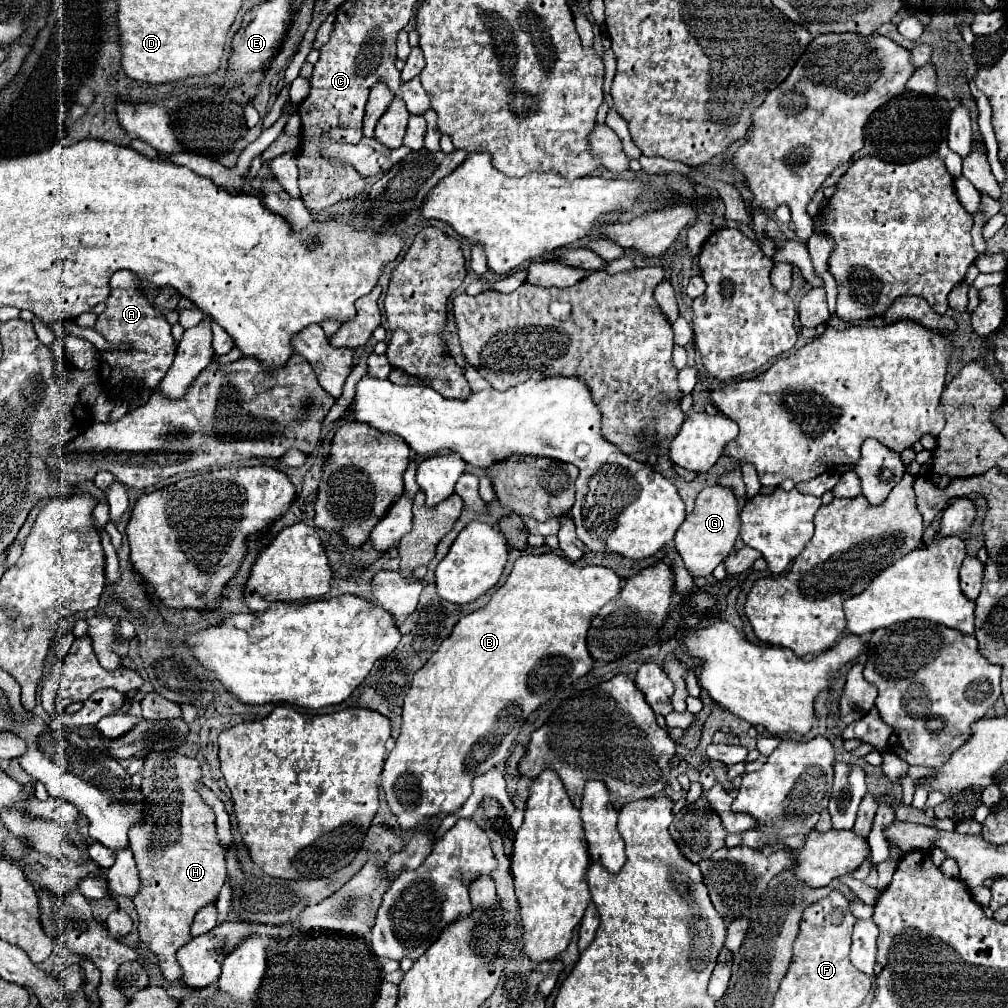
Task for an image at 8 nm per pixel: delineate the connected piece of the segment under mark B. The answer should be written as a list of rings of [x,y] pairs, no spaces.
[[[553,552],[547,554],[525,554],[521,558],[517,558],[507,582],[491,596],[489,604],[485,608],[479,608],[467,616],[463,616],[453,632],[449,634],[449,638],[439,646],[439,650],[429,658],[429,662],[425,662],[413,676],[411,688],[403,700],[403,724],[401,724],[401,734],[395,742],[395,748],[389,752],[387,760],[385,760],[385,768],[381,774],[381,790],[385,792],[385,800],[391,808],[391,812],[397,816],[399,828],[401,830],[411,830],[419,824],[423,824],[425,820],[441,814],[441,812],[457,812],[461,808],[461,804],[471,796],[471,788],[473,788],[473,780],[479,774],[489,772],[493,766],[497,766],[499,762],[507,762],[507,758],[511,756],[511,748],[519,736],[521,726],[525,724],[525,720],[529,718],[529,714],[533,714],[541,704],[545,704],[547,700],[551,700],[557,692],[561,692],[563,688],[567,688],[569,684],[573,684],[577,678],[589,674],[593,670],[593,656],[587,650],[587,632],[591,626],[591,618],[597,614],[597,610],[601,610],[609,600],[613,600],[623,588],[623,578],[619,578],[611,568],[605,566],[577,566],[575,562],[557,556]]]

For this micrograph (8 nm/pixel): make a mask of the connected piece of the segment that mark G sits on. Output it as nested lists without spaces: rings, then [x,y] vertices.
[[[715,484],[703,488],[695,498],[693,512],[685,518],[685,522],[679,526],[675,534],[675,548],[679,550],[685,568],[695,578],[707,576],[715,570],[717,564],[721,564],[729,556],[729,552],[733,552],[739,532],[741,532],[741,520],[739,520],[739,504],[735,492],[727,486]]]

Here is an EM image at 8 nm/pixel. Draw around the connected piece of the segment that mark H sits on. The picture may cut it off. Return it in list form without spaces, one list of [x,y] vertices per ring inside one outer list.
[[[167,750],[149,754],[141,772],[145,794],[145,824],[129,832],[129,844],[141,874],[141,890],[135,896],[139,912],[139,938],[157,956],[167,982],[181,976],[181,968],[171,964],[171,954],[191,940],[189,926],[195,914],[217,902],[225,884],[225,848],[215,830],[215,814],[203,802],[195,784],[201,780],[199,762],[179,752]]]

